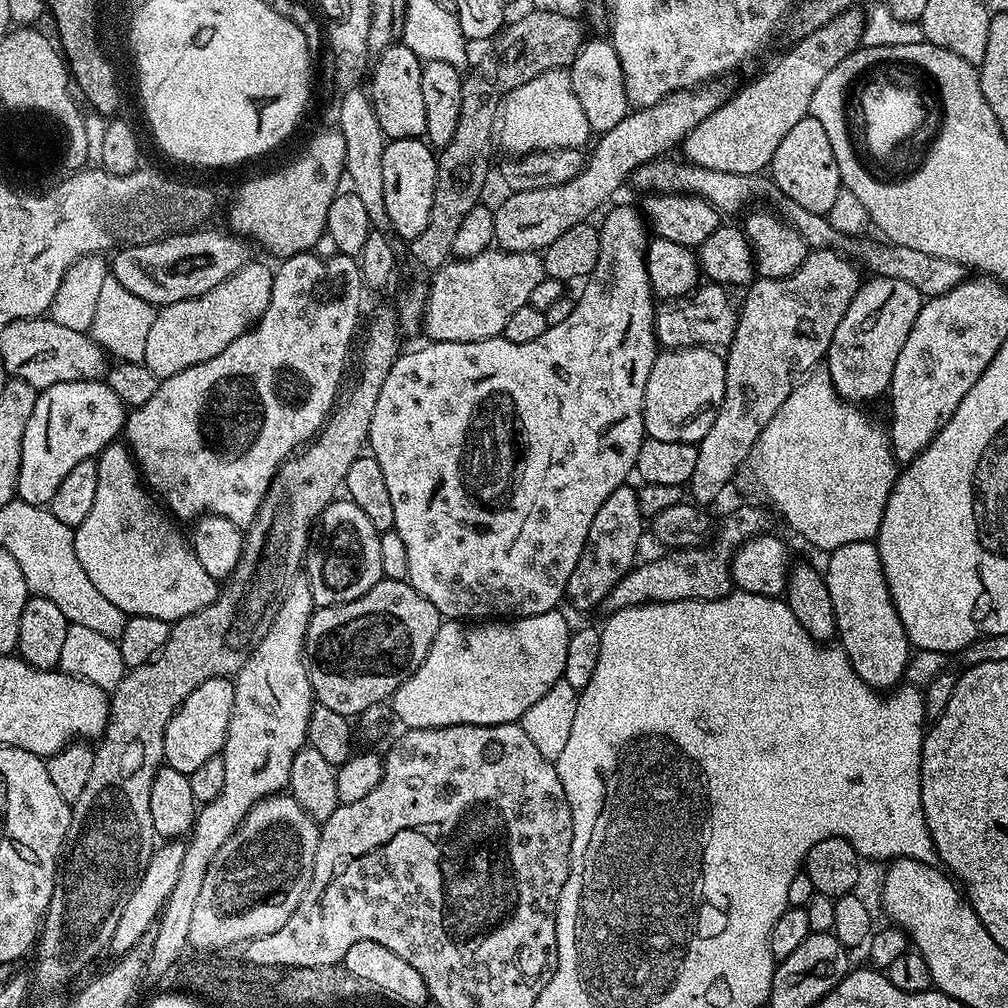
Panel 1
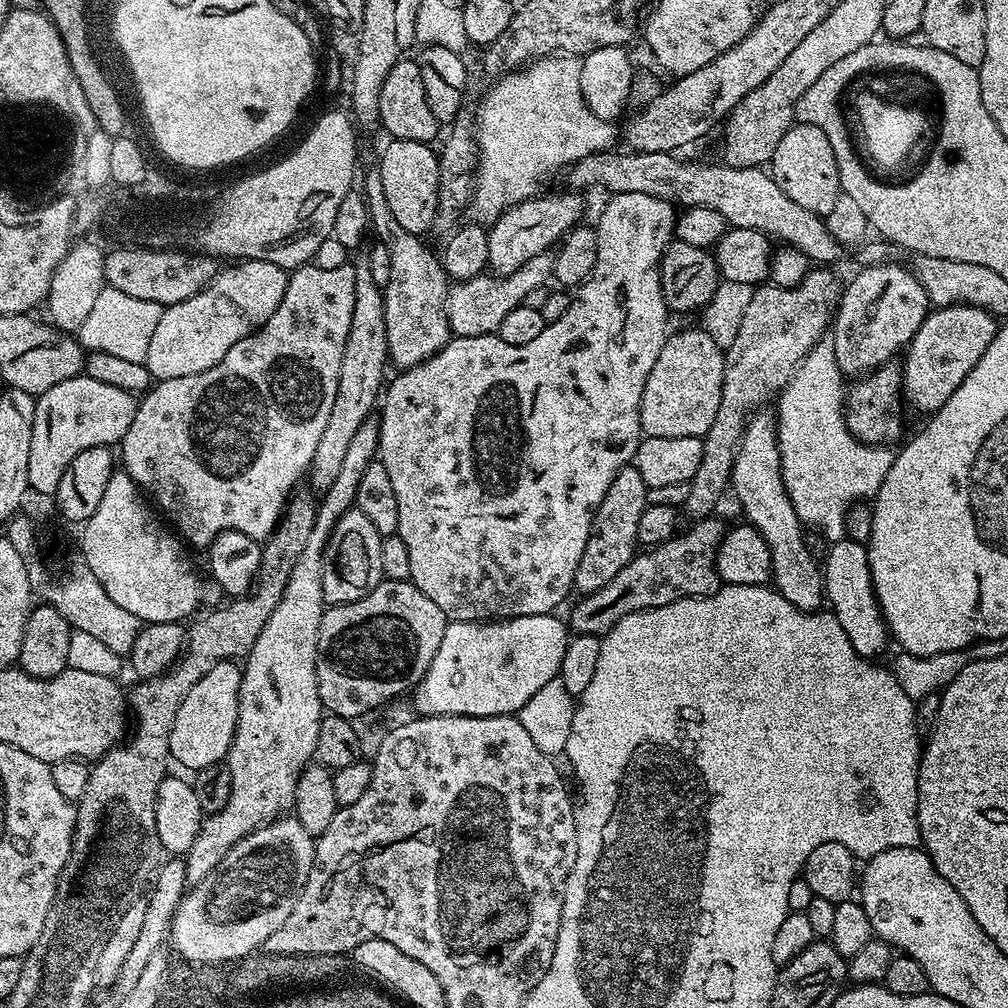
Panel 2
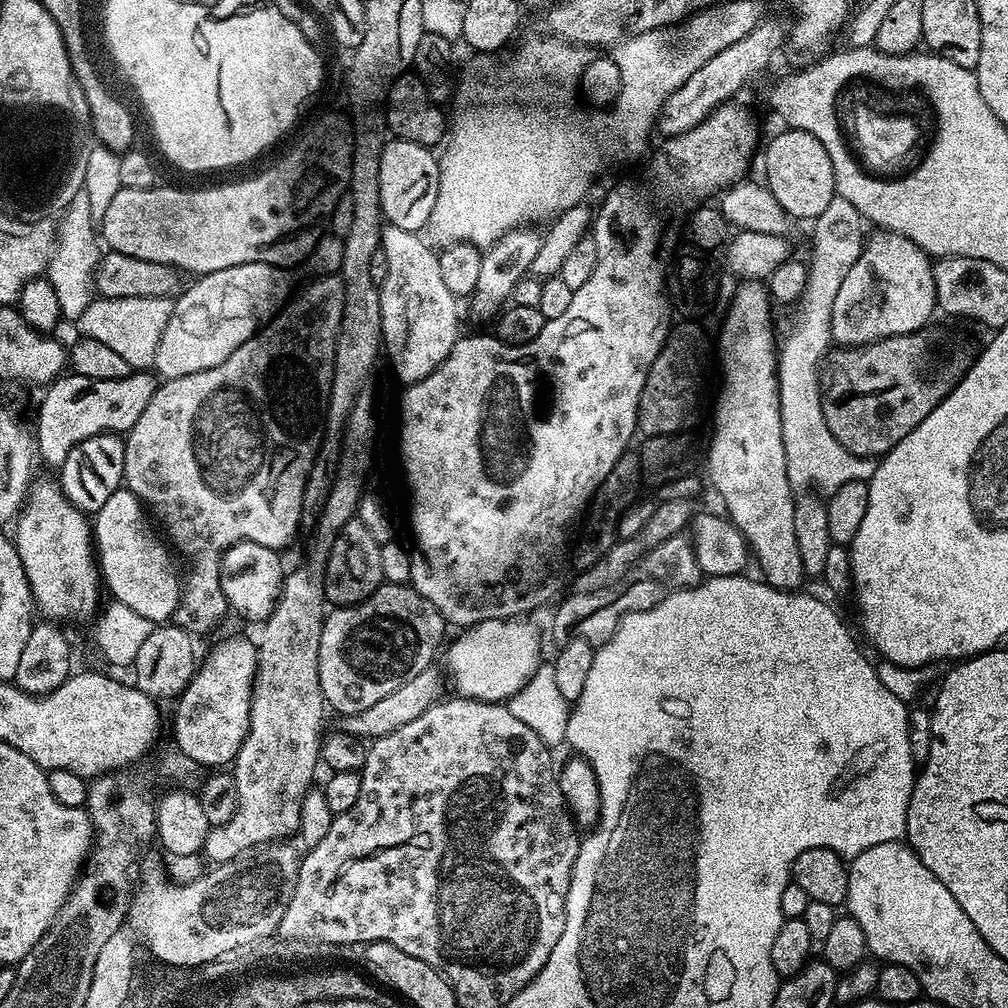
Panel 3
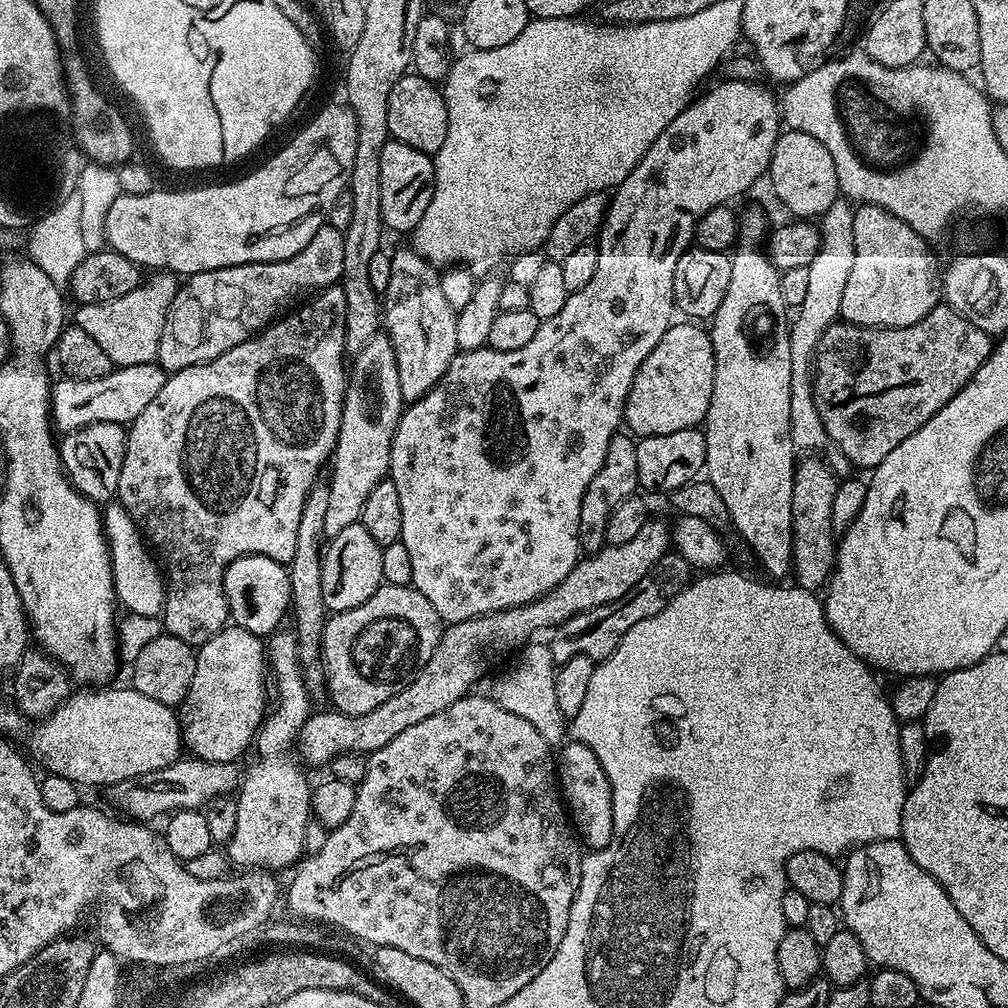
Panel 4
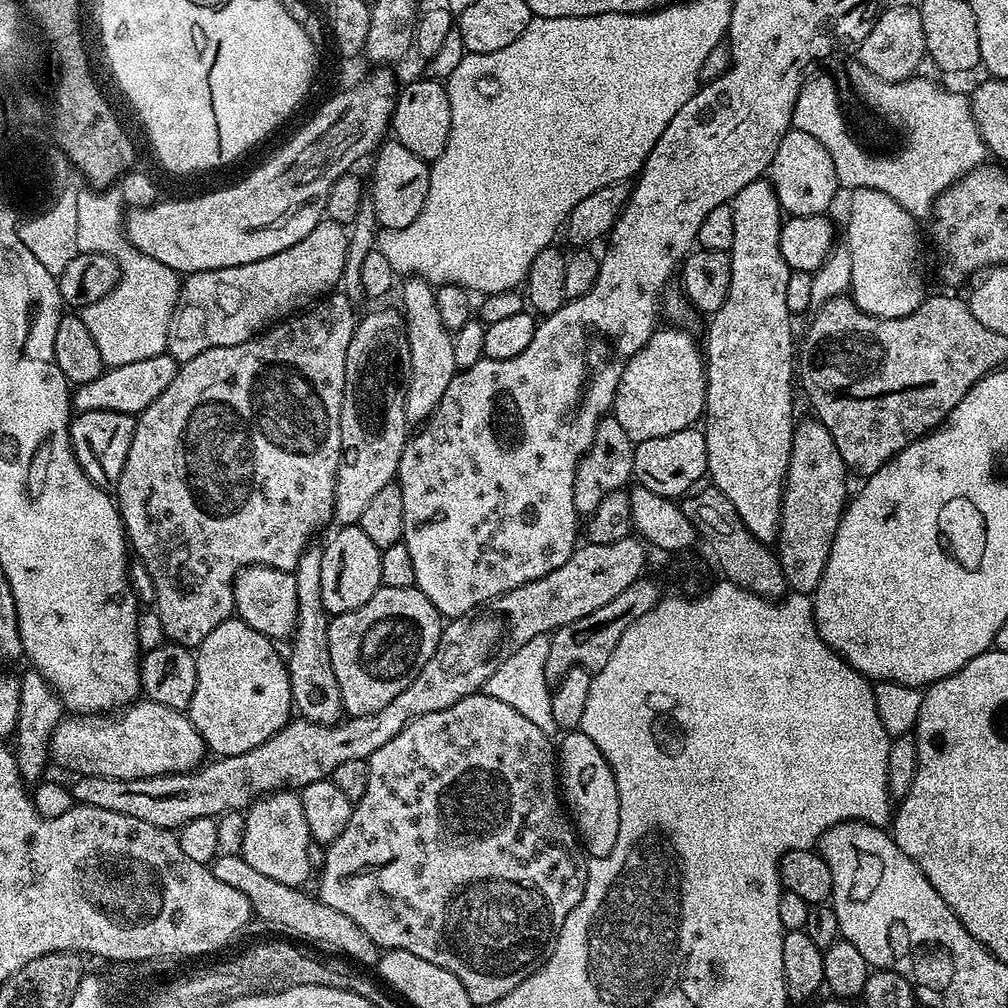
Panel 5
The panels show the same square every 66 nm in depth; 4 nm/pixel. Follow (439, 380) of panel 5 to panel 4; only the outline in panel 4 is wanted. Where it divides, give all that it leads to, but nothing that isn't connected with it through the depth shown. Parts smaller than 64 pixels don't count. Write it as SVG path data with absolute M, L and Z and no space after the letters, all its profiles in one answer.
M405 246L391 253L390 286L382 293L382 324L392 345L396 348L398 358L398 376L402 386L402 398L405 402L420 400L446 374L450 362L458 351L455 322L457 309L446 302L442 294L442 282L437 265L422 258L411 247Z

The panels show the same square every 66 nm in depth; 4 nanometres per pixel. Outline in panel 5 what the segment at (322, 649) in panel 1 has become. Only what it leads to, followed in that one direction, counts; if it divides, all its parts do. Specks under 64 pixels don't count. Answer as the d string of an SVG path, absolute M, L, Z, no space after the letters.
M380 587L358 610L332 616L328 621L330 663L342 690L342 706L348 716L365 716L390 706L436 653L442 617L419 588Z

